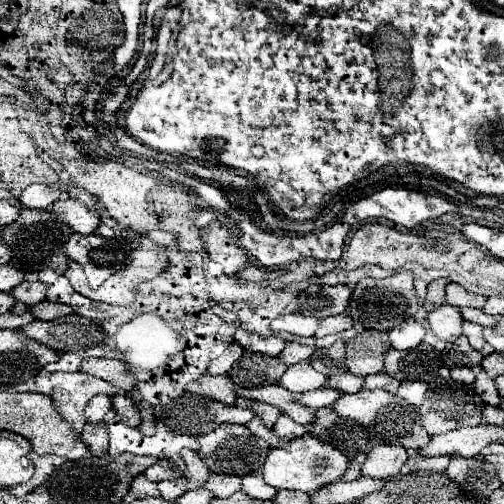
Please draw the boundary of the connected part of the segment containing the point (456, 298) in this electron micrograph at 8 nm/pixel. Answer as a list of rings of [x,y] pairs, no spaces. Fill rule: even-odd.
[[[448,284],[446,286],[446,304],[452,304],[456,308],[464,308],[464,306],[472,306],[472,308],[482,308],[486,302],[484,296],[476,296],[468,290],[464,290],[458,284]]]

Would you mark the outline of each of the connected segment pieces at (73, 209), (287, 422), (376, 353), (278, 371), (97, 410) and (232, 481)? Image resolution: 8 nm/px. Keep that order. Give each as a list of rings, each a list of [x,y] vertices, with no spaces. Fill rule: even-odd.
[[[60,198],[50,206],[50,212],[66,222],[74,232],[78,234],[92,234],[94,228],[100,224],[100,216],[96,212],[90,212],[86,206],[82,206],[76,200]]]
[[[282,414],[276,424],[272,426],[274,434],[282,440],[292,440],[292,438],[298,438],[298,436],[304,436],[308,432],[308,426],[302,426],[302,424],[296,424],[292,422],[290,418],[286,418],[286,414]]]
[[[364,330],[364,334],[346,342],[346,370],[354,376],[368,376],[382,372],[382,362],[390,348],[390,344],[384,340],[386,332]],[[366,332],[374,336],[364,336]]]
[[[244,354],[228,372],[232,382],[242,388],[254,388],[264,384],[278,384],[278,378],[286,372],[286,366],[276,358]]]
[[[94,396],[88,406],[84,408],[84,418],[88,424],[98,424],[98,422],[104,422],[106,414],[110,412],[110,396]]]
[[[212,474],[208,482],[204,484],[206,490],[210,490],[216,498],[228,498],[230,494],[240,490],[240,478],[238,476],[216,476]]]

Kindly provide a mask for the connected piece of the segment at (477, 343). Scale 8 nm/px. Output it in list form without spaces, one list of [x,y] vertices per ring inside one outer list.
[[[464,322],[462,324],[462,334],[468,338],[468,342],[470,342],[470,346],[474,348],[474,350],[480,350],[480,348],[484,348],[484,338],[482,338],[482,328],[478,326],[478,324],[472,324],[472,322]]]

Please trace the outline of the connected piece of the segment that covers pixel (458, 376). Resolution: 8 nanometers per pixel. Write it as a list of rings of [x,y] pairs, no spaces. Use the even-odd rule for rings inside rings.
[[[458,367],[450,370],[451,378],[454,378],[456,382],[462,382],[462,384],[471,385],[475,381],[475,375],[470,368]]]

